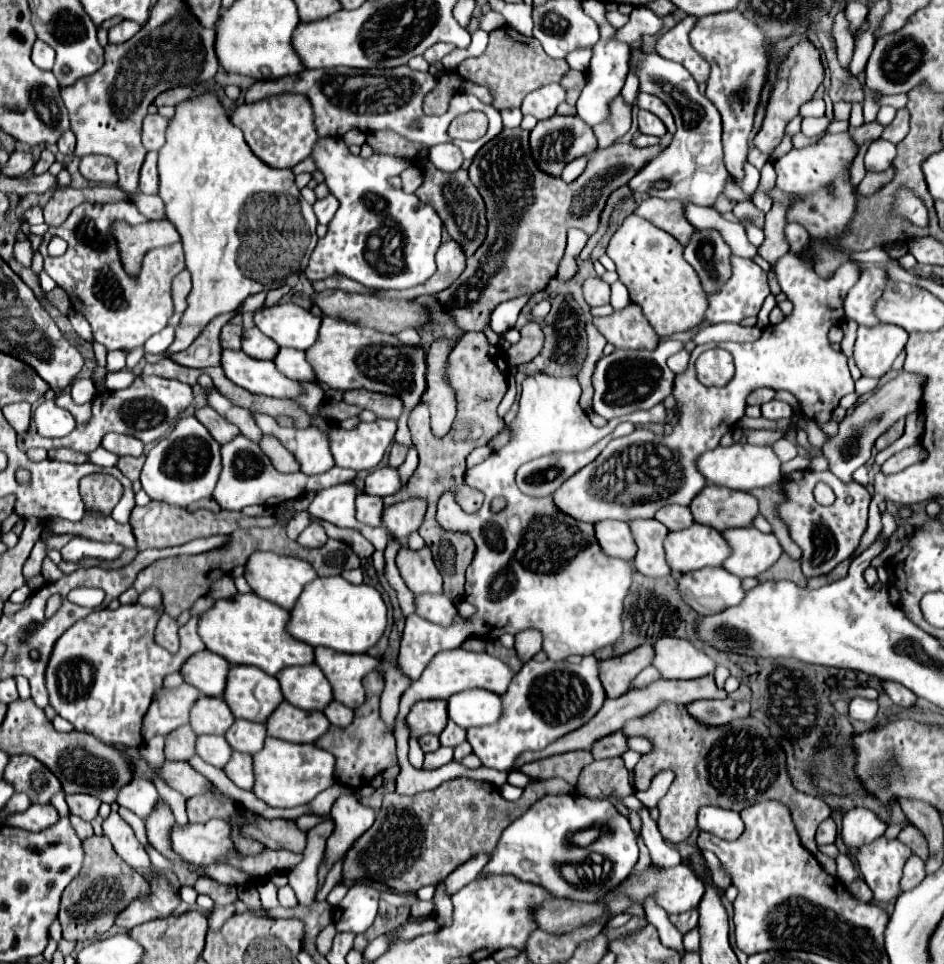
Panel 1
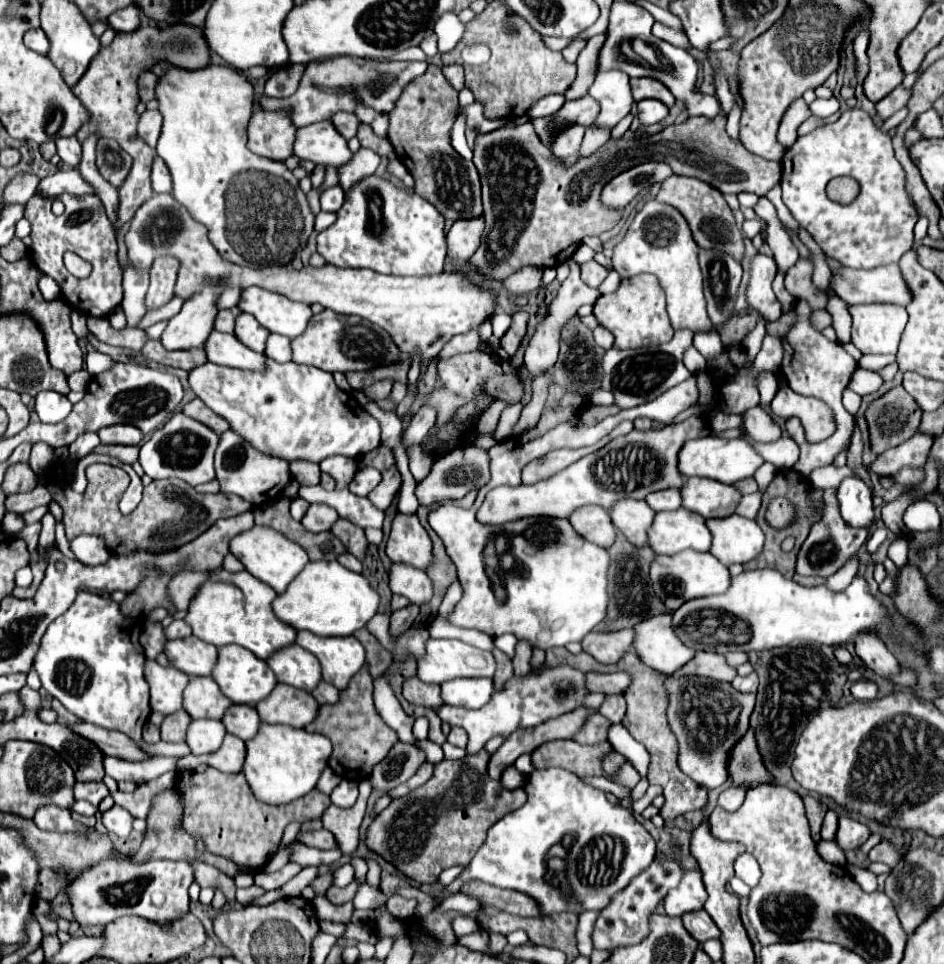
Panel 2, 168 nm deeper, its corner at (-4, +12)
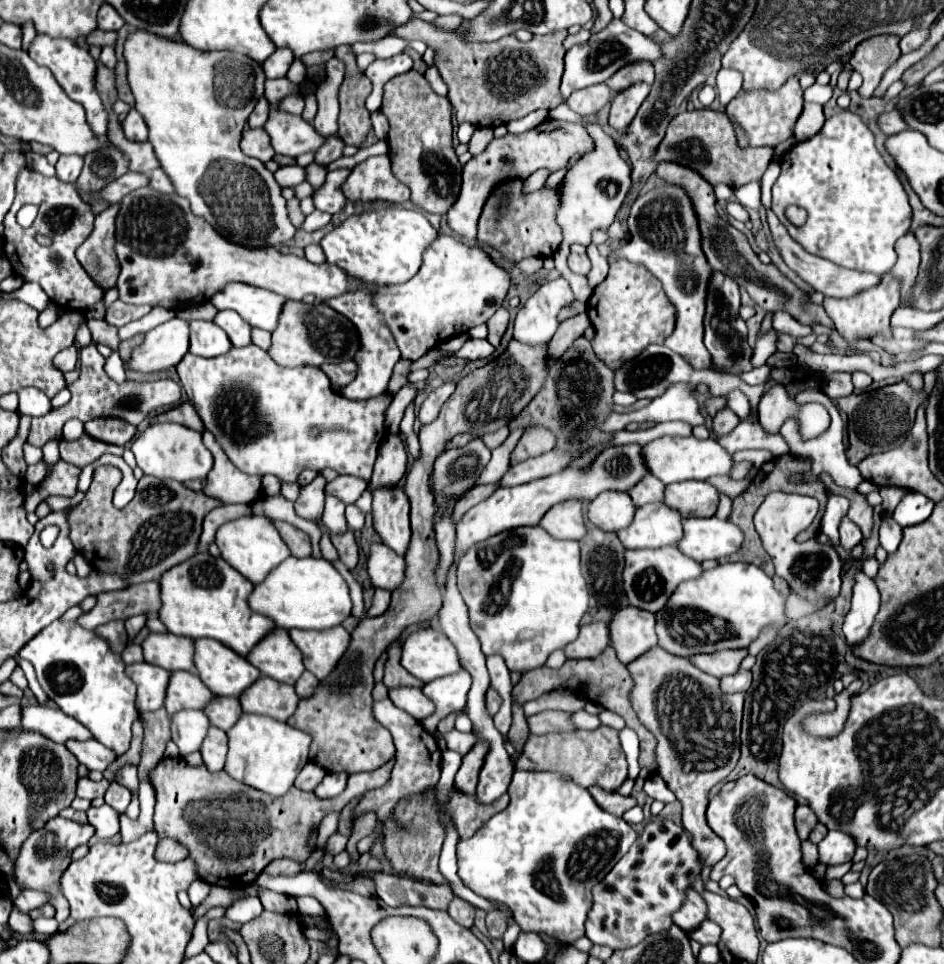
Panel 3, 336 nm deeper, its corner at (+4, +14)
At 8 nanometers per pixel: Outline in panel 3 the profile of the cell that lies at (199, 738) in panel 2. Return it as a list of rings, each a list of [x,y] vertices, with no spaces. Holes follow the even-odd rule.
[[[185,710],[171,716],[171,734],[173,742],[179,746],[179,754],[187,756],[197,752],[207,736],[209,718],[197,710]]]

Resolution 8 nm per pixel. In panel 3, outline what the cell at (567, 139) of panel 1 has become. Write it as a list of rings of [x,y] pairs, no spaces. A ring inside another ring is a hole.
[[[595,84],[583,90],[577,90],[569,98],[569,108],[579,114],[593,114],[599,112],[607,102],[611,102],[613,92],[607,84]]]

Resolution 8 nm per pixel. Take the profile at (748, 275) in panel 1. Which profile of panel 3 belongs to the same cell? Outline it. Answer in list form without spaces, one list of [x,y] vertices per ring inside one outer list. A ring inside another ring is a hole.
[[[777,310],[773,312],[773,328],[777,332],[783,332],[783,334],[789,334],[789,336],[795,336],[795,338],[801,338],[801,336],[809,336],[811,334],[811,328],[807,324],[801,324],[797,322],[789,312],[785,310]]]

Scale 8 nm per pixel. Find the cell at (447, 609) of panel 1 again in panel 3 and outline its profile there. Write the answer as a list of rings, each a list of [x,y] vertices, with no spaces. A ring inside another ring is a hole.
[[[373,544],[369,552],[367,572],[375,588],[393,592],[405,578],[405,558],[397,556],[391,548],[385,548],[385,544]]]

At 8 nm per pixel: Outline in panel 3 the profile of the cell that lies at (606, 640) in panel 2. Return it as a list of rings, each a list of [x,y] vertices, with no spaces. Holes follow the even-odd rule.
[[[591,622],[581,626],[577,640],[565,646],[565,654],[567,658],[597,658],[609,644],[609,626],[605,622]]]

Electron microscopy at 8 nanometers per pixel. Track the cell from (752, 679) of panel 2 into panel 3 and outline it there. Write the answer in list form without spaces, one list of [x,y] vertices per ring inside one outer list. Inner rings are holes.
[[[739,670],[737,674],[731,676],[723,676],[721,678],[721,690],[723,692],[747,692],[751,684],[751,672],[749,670]]]

